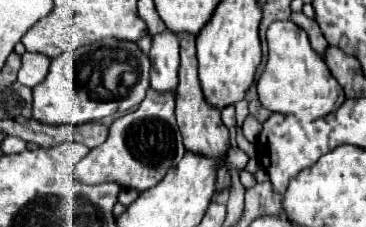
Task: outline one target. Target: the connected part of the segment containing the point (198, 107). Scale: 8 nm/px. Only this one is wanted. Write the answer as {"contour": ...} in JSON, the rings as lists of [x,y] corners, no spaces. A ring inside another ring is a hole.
{"contour":[[[180,38],[180,72],[178,72],[178,86],[174,90],[176,96],[176,120],[184,138],[186,150],[202,152],[210,158],[222,156],[228,146],[228,128],[222,124],[220,110],[206,102],[200,80],[198,80],[198,60],[196,60],[196,40],[194,38]]]}

